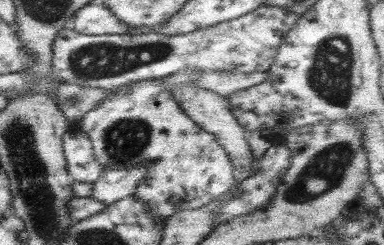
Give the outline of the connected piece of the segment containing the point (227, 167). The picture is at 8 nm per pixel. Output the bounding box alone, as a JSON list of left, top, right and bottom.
[76,78,236,229]

